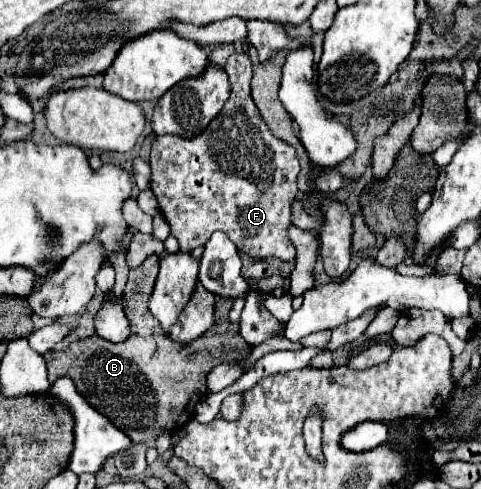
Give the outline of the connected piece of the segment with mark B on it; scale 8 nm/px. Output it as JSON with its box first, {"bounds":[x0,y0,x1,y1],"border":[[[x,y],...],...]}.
{"bounds":[44,255,250,447],"border":[[[150,255],[140,267],[130,271],[124,309],[132,325],[132,335],[124,343],[110,343],[100,337],[82,339],[70,343],[64,351],[44,353],[48,365],[48,379],[68,375],[74,379],[80,393],[102,415],[106,415],[118,429],[128,433],[132,443],[154,447],[154,441],[162,433],[172,433],[190,421],[190,403],[194,405],[206,393],[208,373],[220,363],[242,363],[250,355],[250,345],[240,337],[238,325],[222,319],[214,323],[202,337],[182,345],[160,331],[160,323],[148,309],[160,259]]]}

